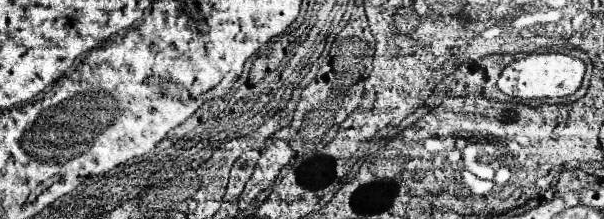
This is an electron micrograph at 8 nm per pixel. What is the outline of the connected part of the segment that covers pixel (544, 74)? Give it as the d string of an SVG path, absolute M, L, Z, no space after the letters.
M531 53L523 59L507 65L499 77L499 89L517 99L547 99L547 97L569 97L573 95L583 81L585 63L573 55L565 53Z

